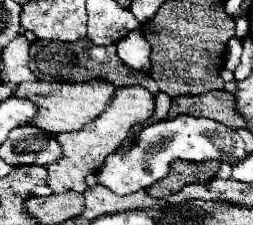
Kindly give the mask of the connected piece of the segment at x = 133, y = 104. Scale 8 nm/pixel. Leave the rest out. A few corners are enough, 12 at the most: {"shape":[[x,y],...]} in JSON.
{"shape":[[140,85],[120,87],[82,131],[58,133],[64,157],[48,165],[54,193],[84,193],[86,175],[132,127],[154,115]]}

